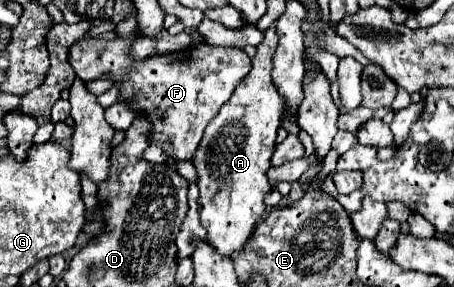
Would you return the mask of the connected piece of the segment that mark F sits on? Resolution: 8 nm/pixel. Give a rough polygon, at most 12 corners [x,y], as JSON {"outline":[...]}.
{"outline":[[81,38],[85,82],[113,78],[153,120],[151,142],[189,160],[249,74],[239,48],[131,60],[131,42]]}

